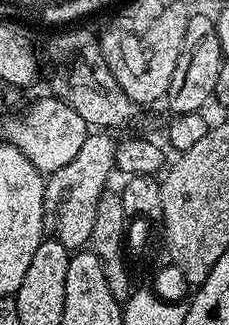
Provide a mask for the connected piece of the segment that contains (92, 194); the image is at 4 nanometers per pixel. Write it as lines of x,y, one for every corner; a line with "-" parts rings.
108,132
89,133
78,156
74,156
66,168
58,168
47,175
44,184
44,228
64,246
84,248
89,245
99,198
109,185
108,177
116,170
117,139
112,136

